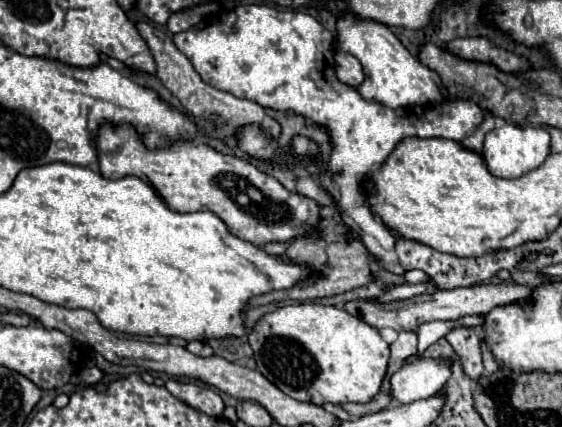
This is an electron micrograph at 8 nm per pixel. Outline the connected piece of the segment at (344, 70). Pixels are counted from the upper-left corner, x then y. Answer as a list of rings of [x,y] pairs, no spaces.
[[[342,50],[336,52],[336,76],[350,86],[360,86],[366,78],[362,64],[352,54]]]

